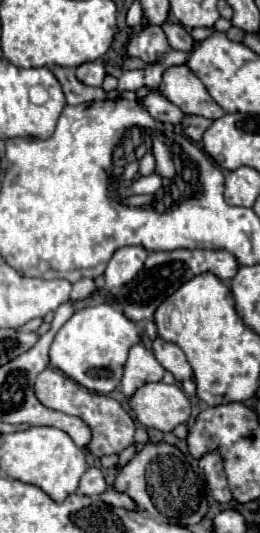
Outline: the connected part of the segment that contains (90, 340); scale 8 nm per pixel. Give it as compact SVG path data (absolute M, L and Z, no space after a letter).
M109 303L83 307L57 331L49 359L53 367L75 379L79 385L97 393L111 393L123 377L123 367L133 345L141 343L137 325Z

